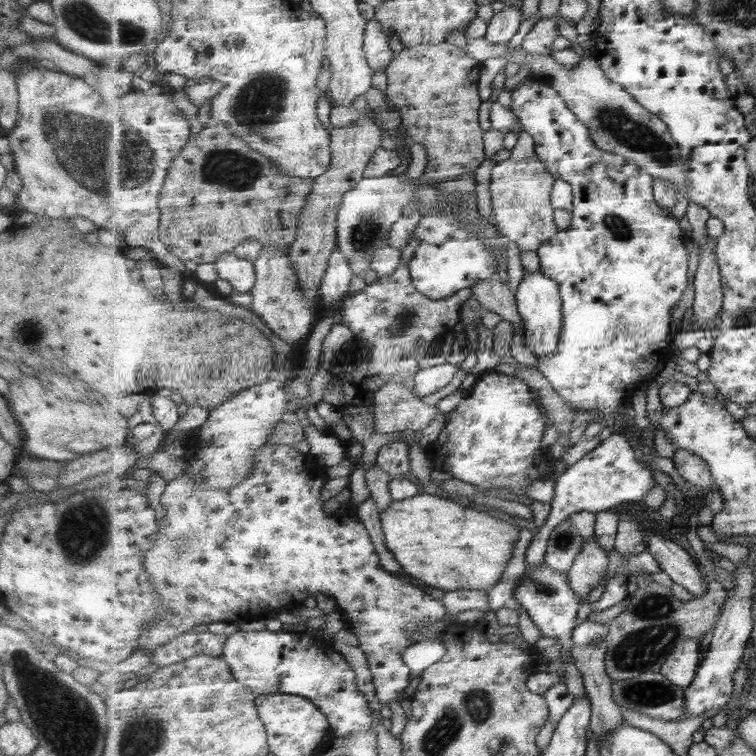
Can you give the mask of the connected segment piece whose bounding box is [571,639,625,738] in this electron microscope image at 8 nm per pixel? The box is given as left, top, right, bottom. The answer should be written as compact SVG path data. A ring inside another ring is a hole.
M605 639L585 645L578 645L575 643L573 648L571 648L571 652L576 659L576 664L579 666L581 675L584 678L584 683L587 690L586 694L589 694L589 698L591 698L593 716L592 723L590 724L590 737L605 737L605 733L613 731L615 727L619 727L621 723L625 722L623 709L619 706L619 704L617 704L617 702L615 702L615 699L613 698L614 680L609 676L609 673L607 673L607 663L605 663L605 658L607 657L608 648L609 643L605 641Z

